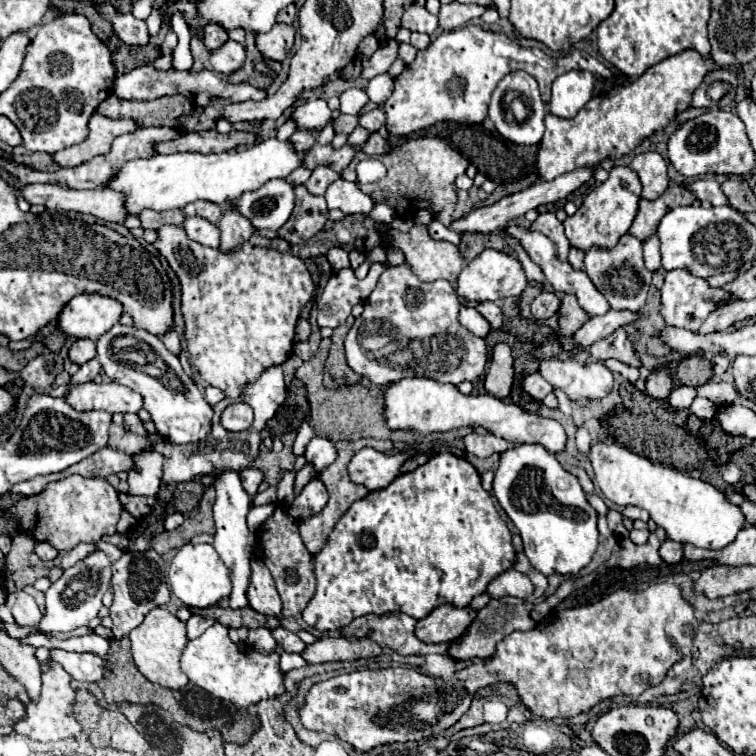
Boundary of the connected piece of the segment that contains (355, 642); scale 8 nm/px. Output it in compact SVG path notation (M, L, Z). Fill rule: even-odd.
M320 638L308 644L302 658L310 664L324 664L334 660L358 660L380 656L382 648L370 638Z

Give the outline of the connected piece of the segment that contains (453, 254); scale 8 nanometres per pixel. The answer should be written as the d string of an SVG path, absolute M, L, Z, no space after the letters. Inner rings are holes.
M414 226L410 232L400 232L400 230L390 230L390 244L400 248L406 256L406 262L412 266L414 274L424 280L424 282L432 282L432 280L448 280L450 284L456 284L458 274L468 266L468 260L460 254L458 246L444 242L444 240L434 240L430 238L428 230L424 226Z

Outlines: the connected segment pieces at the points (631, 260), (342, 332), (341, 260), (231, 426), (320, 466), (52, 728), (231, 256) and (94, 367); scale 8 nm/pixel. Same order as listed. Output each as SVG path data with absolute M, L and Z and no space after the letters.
M624 234L614 248L600 248L592 246L584 258L584 270L596 290L608 300L610 308L628 308L628 310L642 310L646 304L648 288L652 282L652 272L644 266L642 242L632 236Z
M350 316L340 328L334 330L332 336L332 348L330 356L326 360L326 372L324 372L324 384L326 386L342 386L342 384L358 384L362 380L360 374L356 374L348 364L346 364L346 354L344 354L344 338L354 322L354 316Z
M332 248L326 254L328 262L332 264L334 270L342 270L342 268L350 268L350 260L348 260L348 252L342 248Z
M234 402L230 404L224 412L222 412L222 426L230 432L240 432L240 430L248 430L252 426L252 408L244 402Z
M314 436L308 446L306 446L306 452L304 452L306 460L314 464L316 472L324 470L328 464L332 464L332 460L336 460L336 448L334 444L328 440L328 438L320 438L320 436Z
M48 658L48 670L42 674L42 694L36 702L28 702L26 708L26 718L18 720L14 730L18 734L24 734L32 740L40 740L40 742L50 742L50 740L62 740L62 738L70 738L82 732L78 720L72 716L72 698L74 698L74 690L70 686L72 676L52 658Z
M164 224L156 230L158 238L152 246L166 258L170 268L180 280L182 316L186 326L186 346L190 362L198 368L200 376L224 392L226 398L240 398L250 382L256 382L264 370L282 364L292 352L294 328L300 310L314 294L314 282L298 256L284 254L272 248L240 244L236 250L222 252L190 240L182 226Z
M96 358L88 360L86 364L80 366L80 370L72 376L72 384L82 384L82 382L92 382L100 374L100 362Z

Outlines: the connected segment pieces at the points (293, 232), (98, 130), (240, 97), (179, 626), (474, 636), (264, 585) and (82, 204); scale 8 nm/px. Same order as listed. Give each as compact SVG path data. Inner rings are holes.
M294 186L296 194L296 206L292 210L292 216L288 222L272 234L272 230L258 230L260 236L266 238L282 238L286 242L306 242L310 240L316 232L322 230L324 222L328 220L328 206L324 196L314 196L306 190L306 186Z
M94 114L90 118L88 128L90 128L90 134L88 134L88 138L84 142L54 154L54 160L60 166L64 166L64 168L80 166L80 164L84 164L84 162L88 162L88 160L92 160L96 156L108 154L116 136L136 132L138 126L130 118L118 120L118 118L106 118L102 114Z
M140 66L132 72L126 72L122 76L116 78L116 84L114 84L114 94L118 98L124 98L124 100L152 100L152 98L160 98L160 96L170 96L170 94L182 94L186 96L192 104L196 102L198 106L204 106L208 104L208 98L210 94L216 94L216 96L224 96L232 102L244 102L244 100L262 100L266 96L264 90L252 86L250 82L240 82L240 84L232 84L232 82L224 82L218 74L210 72L210 70L202 70L202 72L178 72L178 70L166 70L166 72L160 72L160 70L154 70L152 66Z
M162 606L154 608L144 618L144 622L130 632L130 642L132 642L132 654L134 654L134 662L136 662L138 670L150 682L172 688L172 690L184 688L190 682L188 676L180 668L180 656L188 644L186 624L182 620L178 620L174 614L170 614L166 608L162 608Z
M490 600L488 606L484 606L482 610L478 610L478 618L472 622L472 626L468 628L468 632L464 636L460 636L460 640L454 640L450 644L450 656L456 660L472 660L472 658L488 658L496 652L496 644L510 632L514 630L532 630L536 626L536 622L530 616L532 604L524 602L520 606L504 606L500 600Z
M252 558L250 568L252 568L252 574L250 574L248 590L246 590L250 608L254 608L256 612L264 616L280 616L282 602L274 586L272 574L268 572L268 568L264 566L260 558Z
M28 184L22 188L24 198L30 204L44 204L48 210L82 212L104 222L122 224L128 216L126 196L112 188L96 190L70 190L60 184Z

